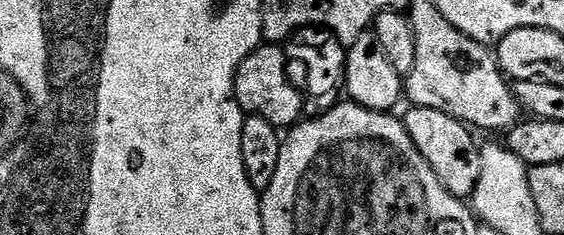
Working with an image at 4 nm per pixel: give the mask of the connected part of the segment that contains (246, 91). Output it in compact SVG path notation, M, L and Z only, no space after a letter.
M260 44L237 68L235 77L235 99L239 101L244 115L261 116L277 128L290 128L300 121L305 114L305 98L287 75L289 59L284 47L279 44Z

